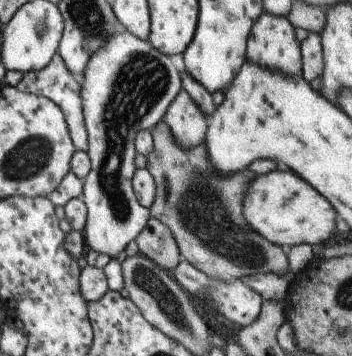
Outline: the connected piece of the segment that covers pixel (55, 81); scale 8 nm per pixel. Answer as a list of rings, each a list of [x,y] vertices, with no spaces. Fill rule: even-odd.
[[[58,55],[54,57],[49,65],[39,71],[28,71],[23,75],[19,89],[25,89],[32,94],[39,94],[51,98],[53,103],[58,103],[61,107],[61,111],[65,113],[65,119],[67,119],[67,129],[70,129],[72,140],[75,147],[78,150],[88,151],[88,129],[85,123],[85,116],[83,111],[83,102],[81,97],[81,81],[80,79],[69,69],[69,66],[65,63],[63,56]]]

